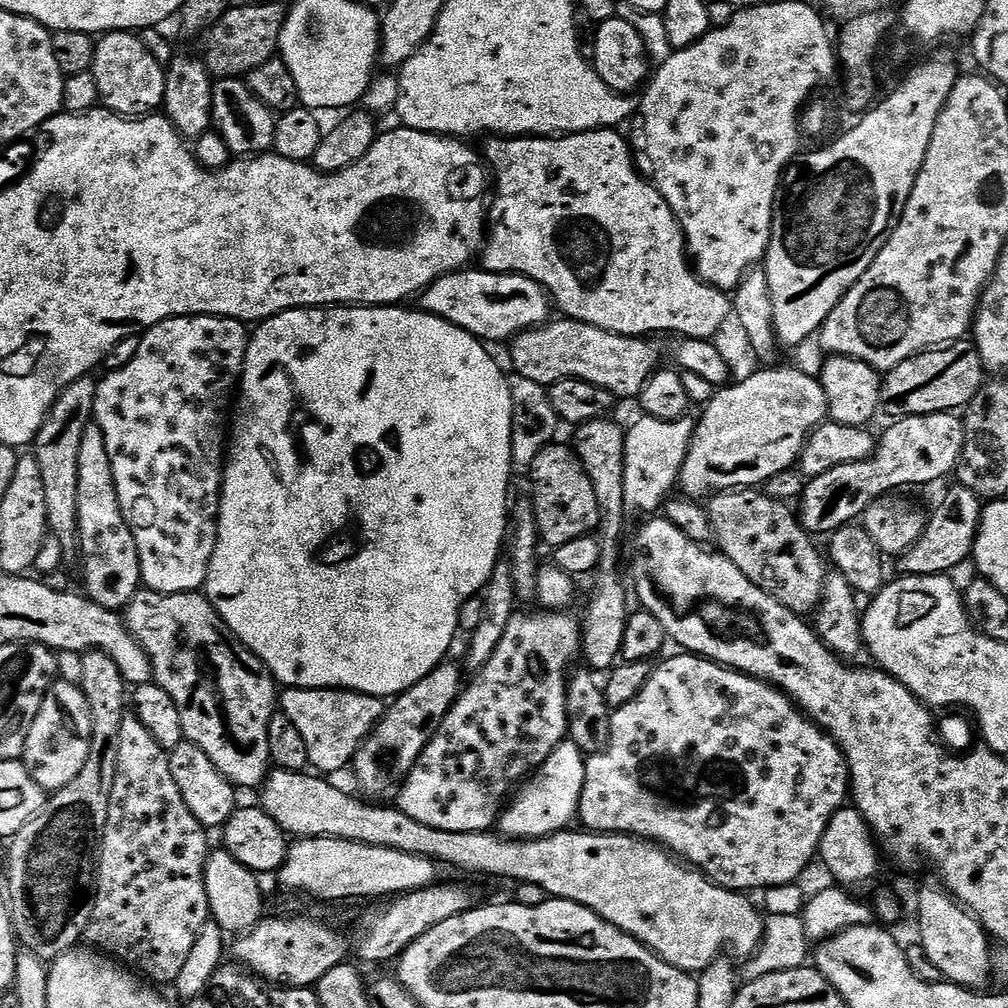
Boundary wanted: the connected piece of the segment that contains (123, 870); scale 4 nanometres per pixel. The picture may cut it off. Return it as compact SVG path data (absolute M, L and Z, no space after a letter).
M125 715L122 730L118 734L118 758L116 759L114 786L108 799L106 827L98 836L98 859L94 864L92 913L90 914L90 922L84 927L83 939L95 951L119 962L121 965L127 966L133 973L139 974L141 977L149 976L149 978L144 978L151 981L153 985L171 985L176 981L178 974L181 973L186 963L187 955L190 954L190 950L194 947L194 942L198 941L199 932L204 924L210 920L206 886L204 885L204 863L208 861L210 855L208 836L209 833L204 827L186 810L186 802L182 802L182 796L178 794L178 786L174 786L174 776L170 774L170 762L168 761L166 749L154 742L153 736L141 726L135 715Z

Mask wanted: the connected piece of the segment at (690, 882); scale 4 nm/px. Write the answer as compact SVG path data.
M269 771L258 792L259 807L276 820L280 829L289 837L313 840L319 836L329 836L366 846L382 846L390 850L402 850L402 854L421 856L437 866L449 864L460 872L473 872L476 876L497 876L500 880L517 880L517 885L520 886L533 884L543 890L545 897L578 902L594 910L594 914L598 914L627 936L632 936L639 944L644 944L655 952L661 960L683 972L703 972L713 962L721 959L723 952L720 951L723 948L729 948L733 957L751 957L764 936L765 917L757 905L756 909L748 901L747 895L718 887L703 872L673 858L665 849L651 842L633 836L587 830L565 830L537 840L510 840L490 830L443 832L430 826L422 826L422 822L414 822L408 814L402 814L399 806L381 806L376 802L365 802L355 795L347 796L342 789L327 784L324 781L327 779L316 774L308 775L304 772Z

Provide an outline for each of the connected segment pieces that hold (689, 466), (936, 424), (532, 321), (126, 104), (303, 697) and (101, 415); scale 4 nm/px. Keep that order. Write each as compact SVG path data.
M761 367L761 372L746 377L741 384L732 382L713 391L710 403L703 405L700 421L695 421L688 457L680 471L678 488L685 497L708 498L717 492L752 490L767 485L774 474L789 471L799 461L809 436L829 419L828 399L815 375L780 367Z
M935 412L934 414L922 414L921 416L901 416L884 432L884 437L879 437L876 451L872 453L868 459L862 462L852 462L846 466L836 466L834 470L826 470L826 474L821 476L811 477L804 485L804 491L800 494L798 501L798 519L809 534L817 534L816 532L824 532L823 534L831 534L842 527L843 524L850 524L859 521L867 508L879 498L879 496L886 496L895 493L897 490L908 490L911 484L932 484L935 480L940 480L943 476L951 477L956 470L956 464L960 461L962 454L962 446L964 445L964 422L959 415L951 412Z
M461 270L438 278L418 297L419 307L432 316L442 318L481 342L511 341L530 328L549 323L550 297L539 284L511 272Z
M109 32L96 40L92 73L98 82L100 104L118 116L139 118L155 113L164 103L165 65L148 52L139 35Z
M284 688L278 696L279 711L286 718L290 718L290 722L302 736L302 742L306 744L309 765L320 774L340 772L343 768L345 771L351 765L353 756L368 737L368 733L384 717L385 707L385 701L381 697L348 692L344 688Z
M175 316L164 320L140 336L138 354L134 354L131 362L126 362L122 370L107 373L103 377L105 380L101 379L97 383L96 401L92 411L94 423L102 432L118 496L118 506L136 543L140 579L143 587L149 592L161 592L167 596L179 592L196 592L203 589L204 579L208 577L208 567L216 549L216 521L220 515L220 481L226 463L226 429L230 424L230 409L234 404L234 393L237 391L244 371L244 359L248 353L250 332L249 329L244 328L247 328L245 321L232 320L229 316Z

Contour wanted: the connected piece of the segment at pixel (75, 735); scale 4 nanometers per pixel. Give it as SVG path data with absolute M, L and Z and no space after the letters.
M53 683L26 738L22 757L24 765L28 767L34 782L48 794L54 794L60 788L74 782L74 778L78 778L78 770L82 770L88 757L89 737L80 733L80 728L72 721L68 708L76 708L77 714L82 718L88 716L88 703L84 691L75 684Z

